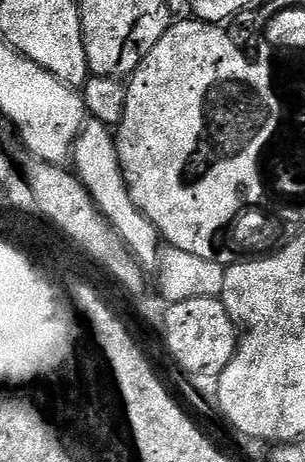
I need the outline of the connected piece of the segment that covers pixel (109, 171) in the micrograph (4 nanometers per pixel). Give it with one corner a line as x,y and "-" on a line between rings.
89,119
81,128
77,141
73,144
71,165
83,187
97,204
97,209
109,220
113,230
119,234
126,249
133,254
142,270
156,270
163,256
163,238
156,227
135,207
125,182
125,176
119,163
117,143
112,128

